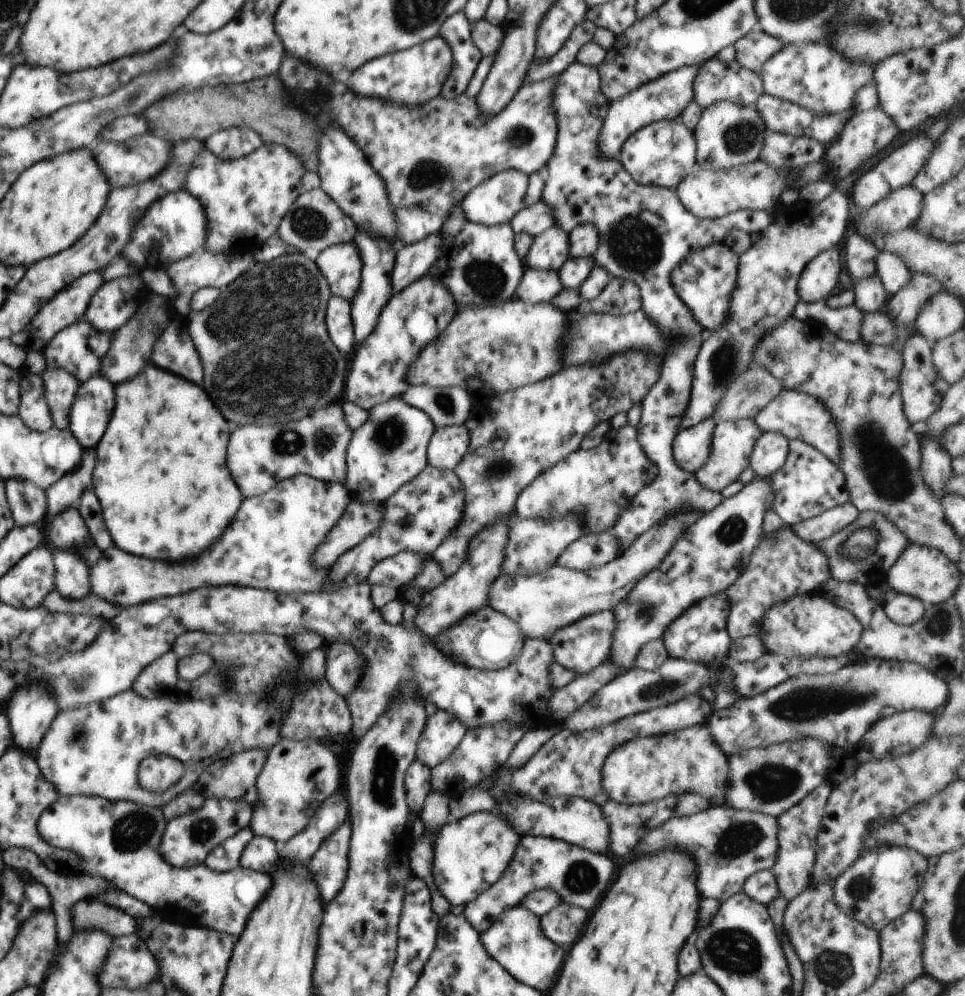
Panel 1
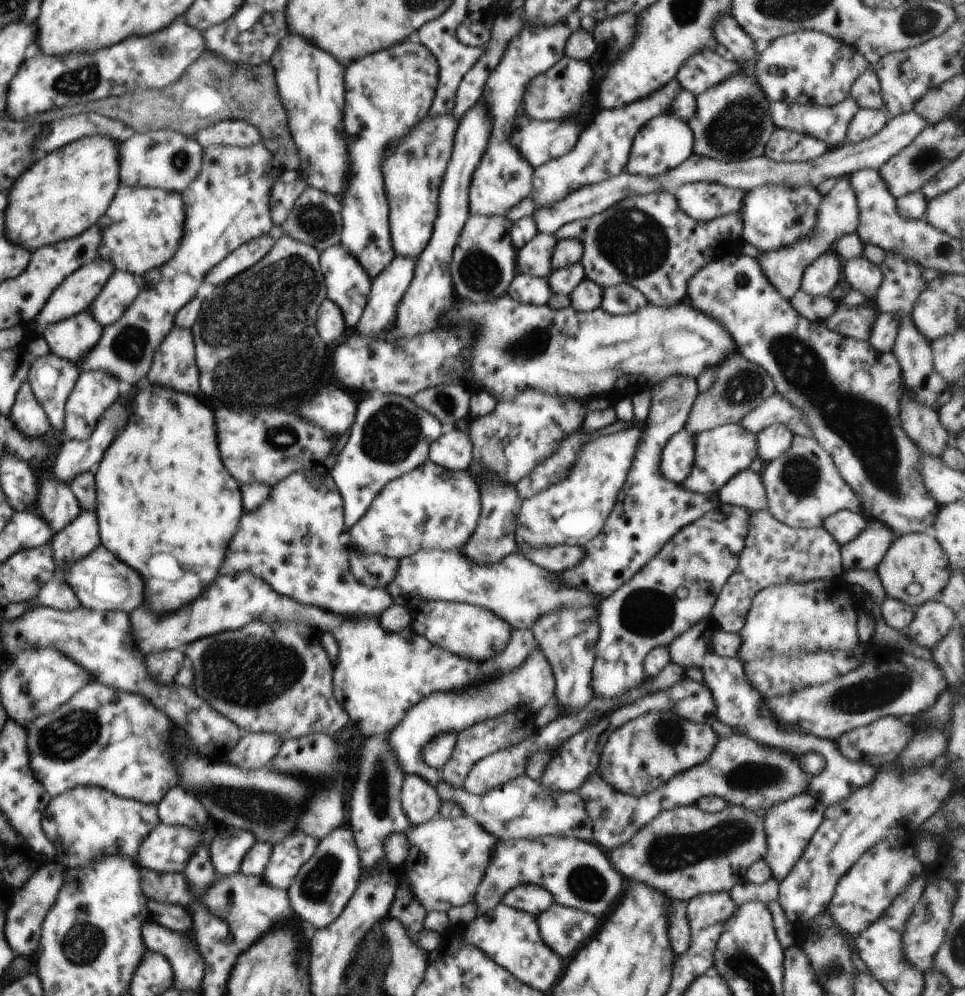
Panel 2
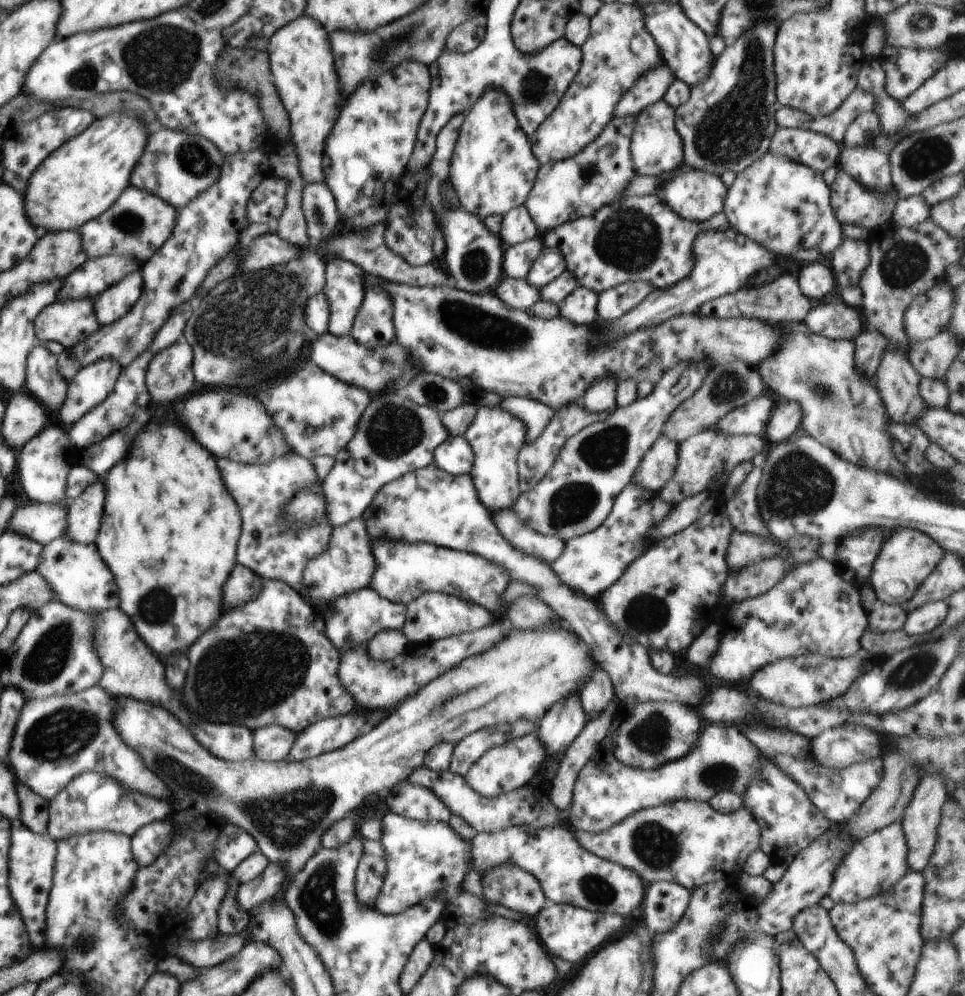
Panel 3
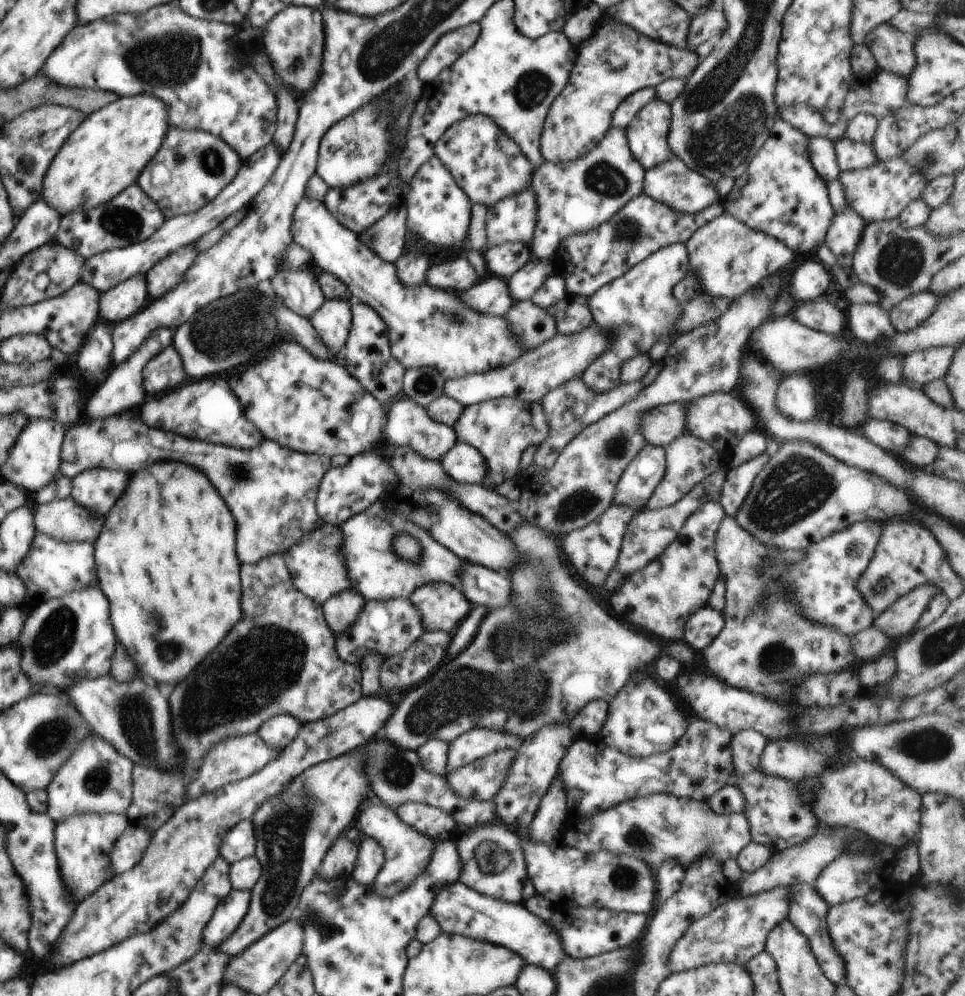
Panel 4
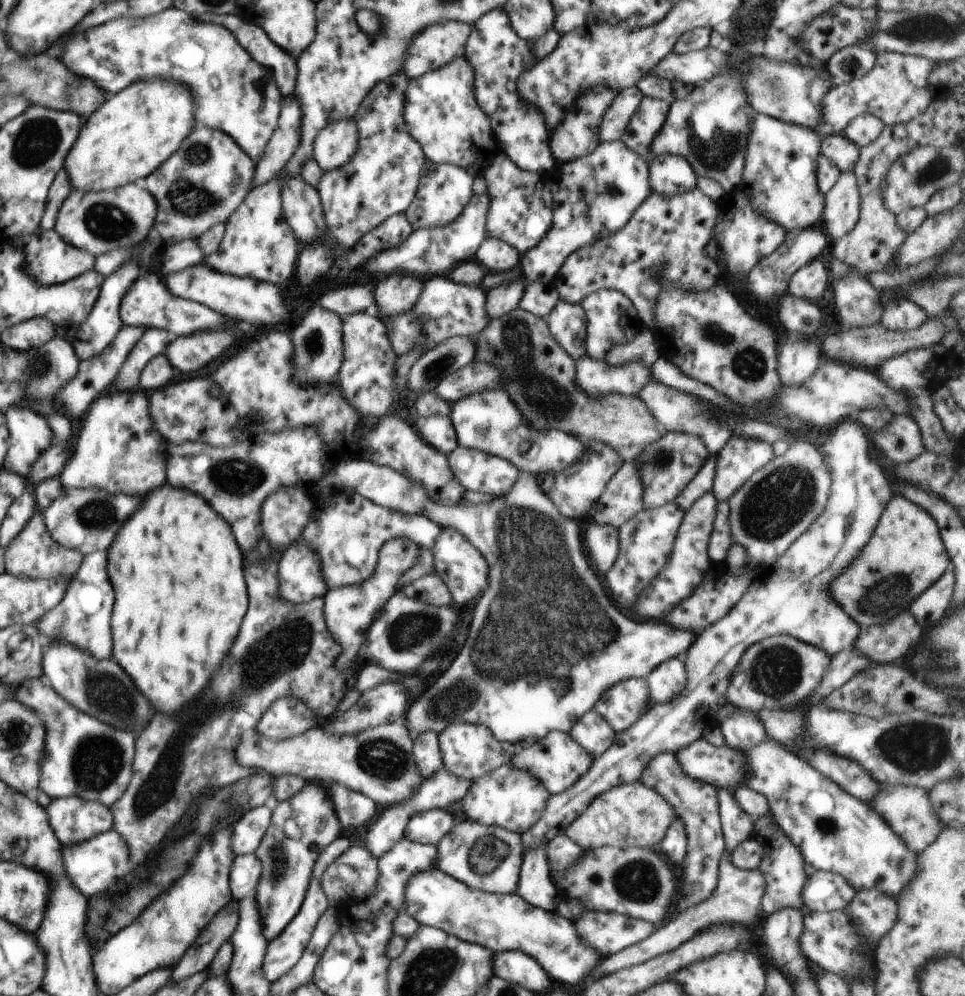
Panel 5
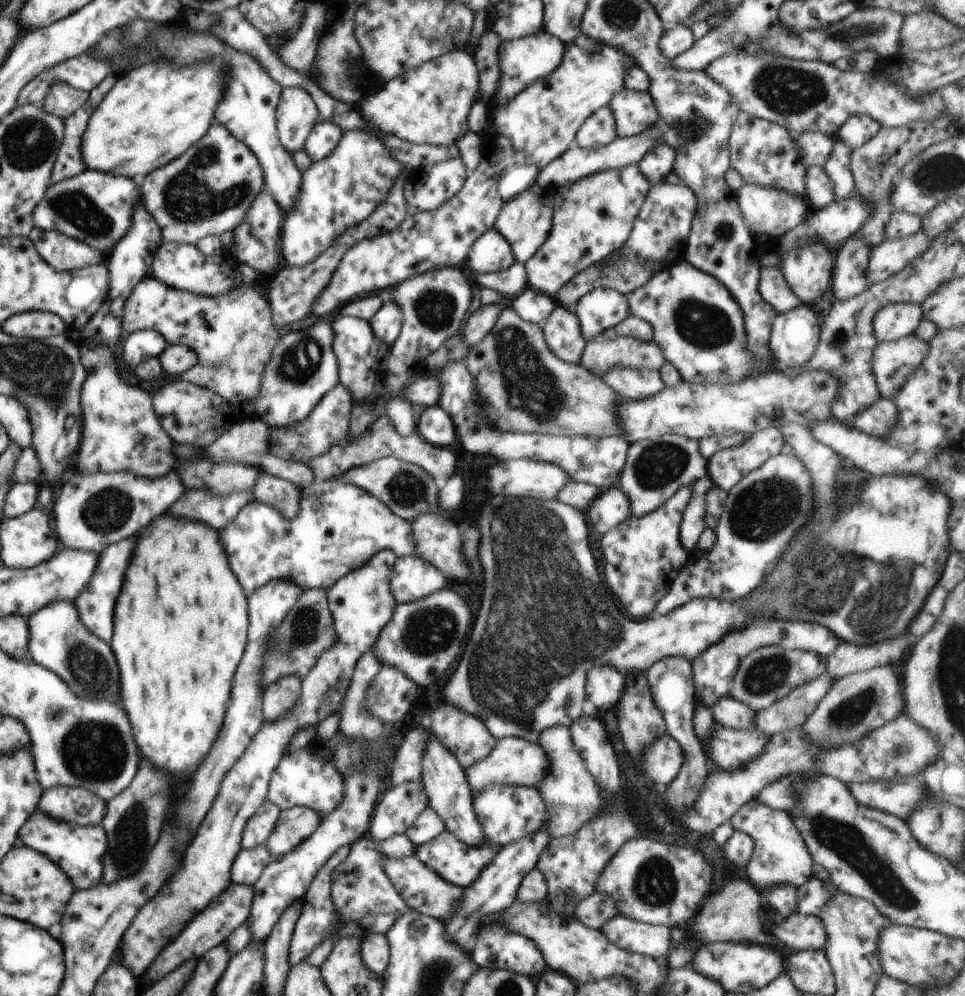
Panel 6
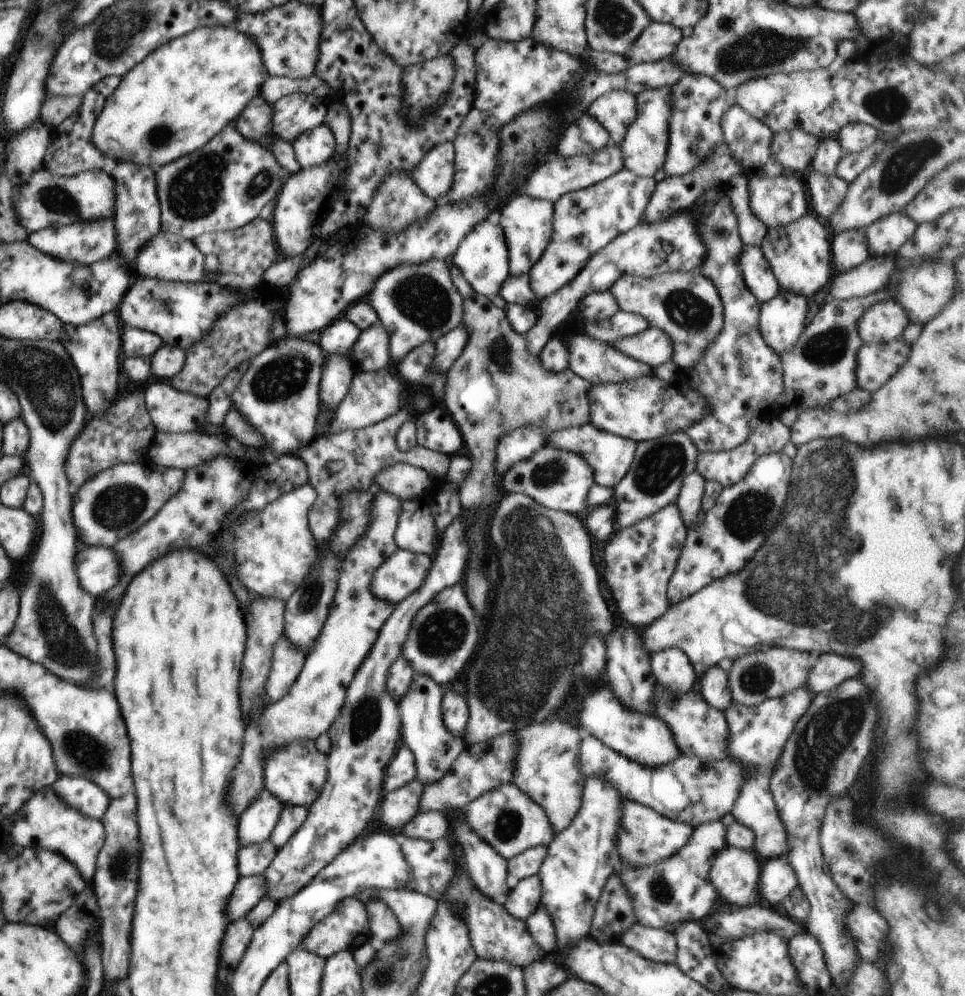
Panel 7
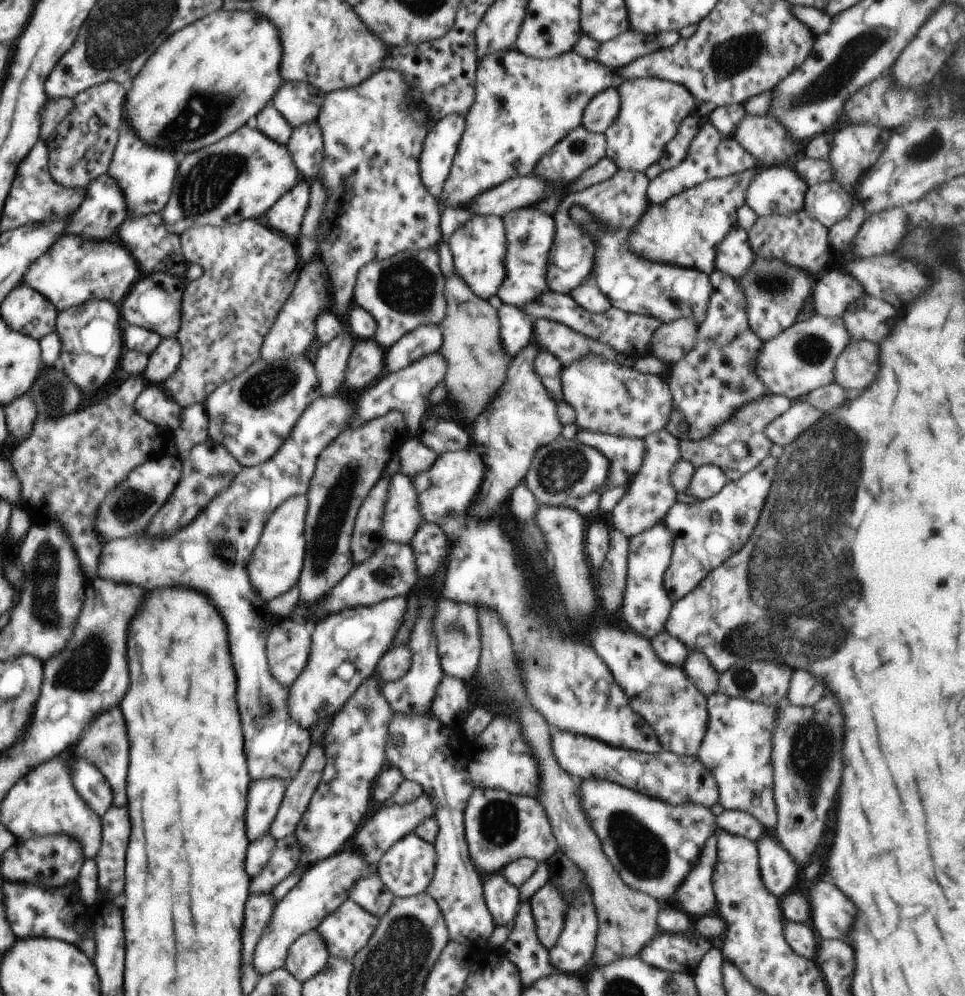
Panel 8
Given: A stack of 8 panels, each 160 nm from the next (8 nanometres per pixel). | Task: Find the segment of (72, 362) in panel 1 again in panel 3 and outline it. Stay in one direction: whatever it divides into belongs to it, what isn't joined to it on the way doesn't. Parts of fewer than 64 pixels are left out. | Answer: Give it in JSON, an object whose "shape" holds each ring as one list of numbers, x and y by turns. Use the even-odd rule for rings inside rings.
{"shape":[[93,299,56,300,40,311,35,320,35,333,42,344,59,342,66,349,75,347,92,336,100,327]]}

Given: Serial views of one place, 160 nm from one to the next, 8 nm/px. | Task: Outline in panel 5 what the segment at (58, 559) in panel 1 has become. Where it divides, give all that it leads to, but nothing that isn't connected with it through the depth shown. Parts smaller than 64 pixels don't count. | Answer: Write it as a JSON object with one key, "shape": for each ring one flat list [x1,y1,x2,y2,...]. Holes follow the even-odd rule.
{"shape":[[114,392,100,396,82,416,82,429,76,449,59,474,63,488,102,489,112,494,146,494,166,482,164,474,164,440,154,428,148,412,148,398,140,392]]}

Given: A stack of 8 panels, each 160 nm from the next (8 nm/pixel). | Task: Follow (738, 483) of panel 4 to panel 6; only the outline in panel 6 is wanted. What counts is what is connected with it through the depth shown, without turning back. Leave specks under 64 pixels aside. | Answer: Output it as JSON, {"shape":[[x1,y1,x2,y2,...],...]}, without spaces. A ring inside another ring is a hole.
{"shape":[[780,427,766,428,756,433,750,433,750,438,746,438,740,446,716,452,716,454,708,459,707,476,711,479,713,485,727,492,740,482,742,478,750,474,750,472,760,468,772,456,780,454,785,443,786,440,784,440,784,434,782,434]]}

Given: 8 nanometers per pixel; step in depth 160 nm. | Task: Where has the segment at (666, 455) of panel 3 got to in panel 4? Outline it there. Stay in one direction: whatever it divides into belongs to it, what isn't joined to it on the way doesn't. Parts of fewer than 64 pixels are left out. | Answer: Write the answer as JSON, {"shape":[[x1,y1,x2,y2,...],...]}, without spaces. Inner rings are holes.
{"shape":[[646,445,632,459,632,462,622,473,618,484,612,505,626,505,638,510,647,506,649,498,652,496,654,489,660,484,666,472,665,447]]}

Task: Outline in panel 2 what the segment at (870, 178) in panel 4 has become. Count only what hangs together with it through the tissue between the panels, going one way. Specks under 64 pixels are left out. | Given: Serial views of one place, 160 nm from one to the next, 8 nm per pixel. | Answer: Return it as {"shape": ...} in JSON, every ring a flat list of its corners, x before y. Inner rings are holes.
{"shape":[[840,177,834,188,822,197,818,205,817,221,815,229,811,232,812,237,801,238,790,246,759,252,755,258,759,262,764,276,768,278,768,282,772,282,774,290,778,290,780,296,787,301,794,301,794,296,801,289,801,278,806,268,820,255,832,250,831,247,840,237,856,233,858,217,857,198,852,190,850,178]]}

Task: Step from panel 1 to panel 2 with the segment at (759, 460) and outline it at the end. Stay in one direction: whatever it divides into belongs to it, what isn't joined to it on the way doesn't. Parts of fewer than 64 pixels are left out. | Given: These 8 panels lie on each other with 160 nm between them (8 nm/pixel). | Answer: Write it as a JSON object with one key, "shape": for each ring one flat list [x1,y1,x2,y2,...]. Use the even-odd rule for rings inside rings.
{"shape":[[773,424,756,435,757,456,763,464,771,463,784,454,792,444,793,432,783,424]]}

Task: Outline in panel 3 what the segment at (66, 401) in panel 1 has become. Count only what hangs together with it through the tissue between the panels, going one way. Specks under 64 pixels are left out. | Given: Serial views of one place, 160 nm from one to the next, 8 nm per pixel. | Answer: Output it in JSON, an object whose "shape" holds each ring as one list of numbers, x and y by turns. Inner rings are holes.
{"shape":[[44,344,36,345,27,358,27,374,24,390,32,392,51,416,56,416,67,397,69,383,60,374,57,356,48,351]]}

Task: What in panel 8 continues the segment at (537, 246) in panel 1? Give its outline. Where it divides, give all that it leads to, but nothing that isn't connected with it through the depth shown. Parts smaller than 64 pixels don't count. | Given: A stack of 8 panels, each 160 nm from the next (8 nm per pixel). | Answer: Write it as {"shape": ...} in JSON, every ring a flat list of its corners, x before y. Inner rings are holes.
{"shape":[[496,215,474,216,456,230,450,238,449,248,454,257,455,270,459,277,480,298,488,300,497,294,506,278,505,263,507,234,502,218]]}

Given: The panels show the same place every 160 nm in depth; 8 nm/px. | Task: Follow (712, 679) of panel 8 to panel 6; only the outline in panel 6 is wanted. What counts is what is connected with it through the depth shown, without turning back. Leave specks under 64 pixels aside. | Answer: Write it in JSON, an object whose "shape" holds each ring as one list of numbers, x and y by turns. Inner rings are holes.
{"shape":[[730,694,720,698,711,707,711,712,717,724,732,730,752,729,752,724,756,722,756,711,750,710]]}

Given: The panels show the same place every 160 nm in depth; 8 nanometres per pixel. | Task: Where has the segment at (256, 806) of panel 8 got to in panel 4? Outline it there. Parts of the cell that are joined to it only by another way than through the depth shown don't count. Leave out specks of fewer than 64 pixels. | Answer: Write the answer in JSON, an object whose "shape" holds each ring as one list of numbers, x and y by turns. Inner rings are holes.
{"shape":[[243,820,222,836,220,856,229,865,243,858,255,856,256,839,251,820]]}

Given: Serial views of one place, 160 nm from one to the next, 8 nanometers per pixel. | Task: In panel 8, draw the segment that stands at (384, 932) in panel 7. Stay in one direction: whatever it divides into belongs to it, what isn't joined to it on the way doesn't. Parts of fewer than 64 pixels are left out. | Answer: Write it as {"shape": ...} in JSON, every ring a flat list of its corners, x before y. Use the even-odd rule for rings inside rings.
{"shape":[[369,872,353,884,350,899,365,911,378,918,382,918,391,907,393,894,383,884,381,878]]}

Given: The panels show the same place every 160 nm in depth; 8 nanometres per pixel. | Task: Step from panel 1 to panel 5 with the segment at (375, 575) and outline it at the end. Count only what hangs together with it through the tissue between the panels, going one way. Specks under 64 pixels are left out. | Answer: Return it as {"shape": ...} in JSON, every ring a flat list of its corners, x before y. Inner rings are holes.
{"shape":[[292,543,279,563,280,594,290,604,323,597,329,590,321,573,321,558,306,545]]}

